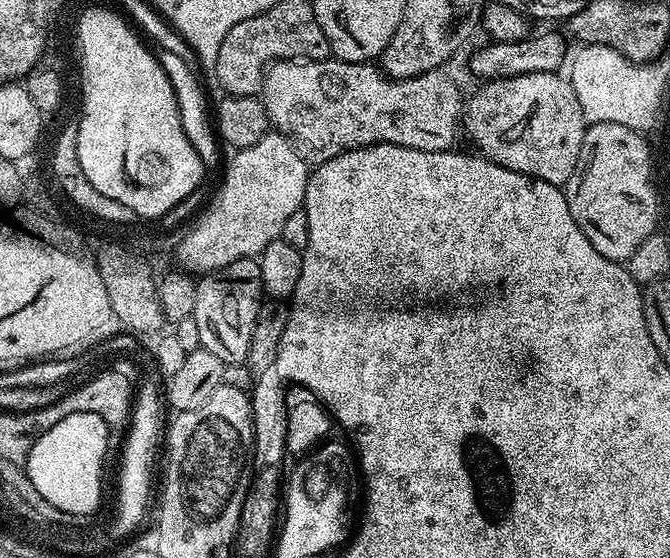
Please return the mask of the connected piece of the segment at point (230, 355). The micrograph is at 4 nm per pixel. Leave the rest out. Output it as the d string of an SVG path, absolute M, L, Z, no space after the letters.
M255 259L230 262L230 266L220 268L199 277L196 293L198 302L194 306L191 320L198 322L200 346L218 354L224 364L243 364L250 350L250 333L254 330L254 318L258 318L260 301L265 295L262 274Z

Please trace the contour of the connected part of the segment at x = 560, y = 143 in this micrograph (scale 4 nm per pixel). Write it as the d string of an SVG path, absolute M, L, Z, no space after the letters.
M539 72L538 74L522 74L514 78L502 78L501 80L487 81L476 93L471 97L467 97L462 113L462 128L472 139L473 149L478 150L479 155L485 156L487 160L492 160L498 166L502 166L506 170L514 170L518 174L526 174L533 176L535 180L542 182L550 182L557 186L563 186L568 183L570 174L574 174L574 170L578 166L578 154L582 154L582 138L584 137L585 123L584 115L582 114L582 106L578 106L578 94L574 94L574 86L571 79L565 78L563 75L554 72Z

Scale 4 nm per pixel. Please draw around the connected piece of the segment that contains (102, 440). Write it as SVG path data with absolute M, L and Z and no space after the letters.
M79 412L78 414L69 414L67 418L62 418L62 422L54 422L54 426L50 426L50 430L43 432L34 442L34 446L30 450L26 461L26 473L29 482L33 484L34 490L38 492L51 506L56 507L60 514L68 518L76 518L72 516L88 516L91 512L96 512L100 508L100 479L104 476L104 455L108 452L108 436L110 437L110 425L98 414L93 412Z

